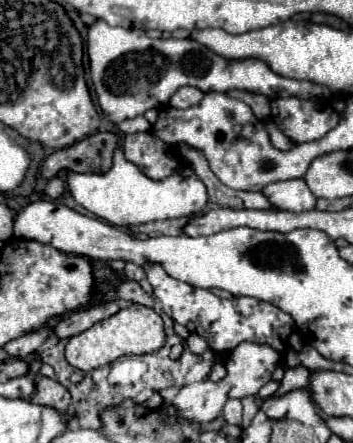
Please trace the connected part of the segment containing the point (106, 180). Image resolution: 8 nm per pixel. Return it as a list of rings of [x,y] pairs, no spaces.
[[[121,149],[115,151],[113,165],[107,173],[67,175],[67,187],[81,207],[117,227],[131,227],[157,219],[185,217],[207,209],[207,189],[191,167],[185,165],[185,169],[171,173],[167,179],[153,181],[145,177],[137,165],[129,163],[123,157]]]

